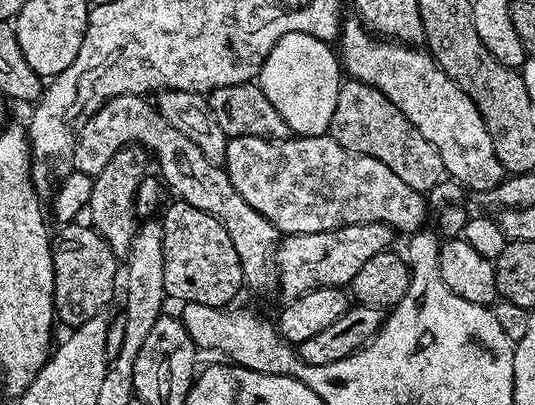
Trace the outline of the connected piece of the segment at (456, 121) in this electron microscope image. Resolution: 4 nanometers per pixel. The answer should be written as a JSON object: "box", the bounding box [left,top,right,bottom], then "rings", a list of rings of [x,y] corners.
{"box":[339,20,506,195],"rings":[[[346,20],[342,24],[339,34],[339,60],[344,72],[354,81],[362,81],[383,91],[383,95],[387,95],[387,99],[391,99],[391,103],[395,103],[395,107],[399,107],[399,111],[403,111],[403,115],[407,115],[407,119],[415,123],[419,135],[423,135],[423,139],[427,139],[427,143],[431,143],[439,151],[445,172],[452,180],[466,190],[474,189],[478,195],[491,192],[506,176],[506,171],[495,155],[491,135],[475,103],[471,103],[471,99],[463,95],[461,88],[443,72],[439,63],[435,63],[433,56],[424,48],[388,39],[375,39],[374,34],[360,20],[352,20]]]}

